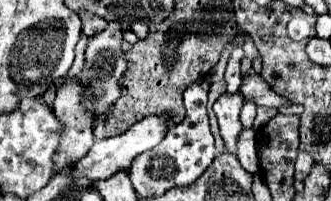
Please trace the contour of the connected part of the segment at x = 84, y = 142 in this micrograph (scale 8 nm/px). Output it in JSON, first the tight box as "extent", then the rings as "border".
{"extent":[53,79,95,173],"border":[[[77,79],[65,81],[57,89],[55,107],[53,107],[55,117],[63,125],[59,147],[53,157],[55,173],[83,159],[95,141],[93,123],[89,123],[89,119],[81,115],[79,103],[81,103],[81,87],[77,87]]]}

